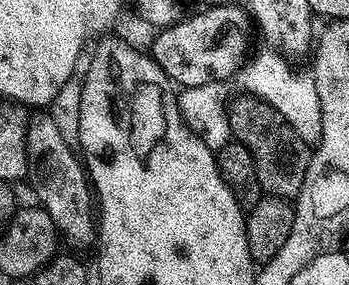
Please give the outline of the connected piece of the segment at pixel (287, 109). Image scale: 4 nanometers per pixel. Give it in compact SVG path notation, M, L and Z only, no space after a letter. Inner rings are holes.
M275 49L269 51L259 51L250 56L245 63L247 76L243 83L247 86L247 91L258 102L266 103L267 106L281 113L285 121L295 130L308 145L318 144L321 139L321 109L319 108L319 98L315 88L314 78L303 71L294 71L286 54Z

